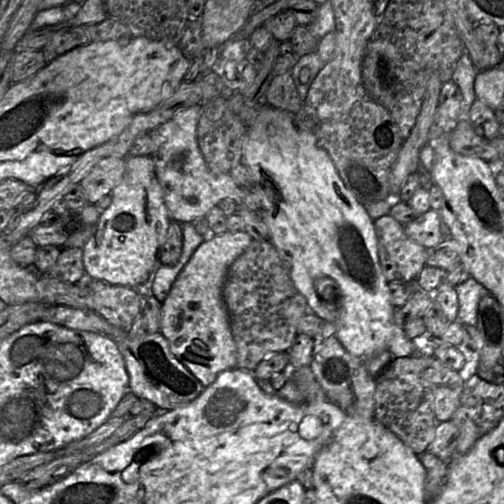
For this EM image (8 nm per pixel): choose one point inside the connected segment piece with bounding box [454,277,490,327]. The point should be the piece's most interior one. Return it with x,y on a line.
470,292

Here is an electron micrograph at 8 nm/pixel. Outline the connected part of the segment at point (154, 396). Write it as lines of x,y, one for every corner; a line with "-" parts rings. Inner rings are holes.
148,333
137,340
131,340
127,334
123,338
114,338
125,362
125,368
129,377
129,392
138,399
152,402
158,411
169,411
186,405
197,398
204,390
200,381
174,356
168,340
161,333

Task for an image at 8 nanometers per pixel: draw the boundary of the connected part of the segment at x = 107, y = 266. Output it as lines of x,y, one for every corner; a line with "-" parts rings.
152,156
125,159
124,177
111,191
111,204
101,211
93,234
82,248
82,259
88,279
138,288
151,279
158,267
159,250
166,240
171,218

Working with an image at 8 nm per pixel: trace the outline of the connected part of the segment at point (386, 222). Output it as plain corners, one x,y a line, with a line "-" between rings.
390,215
374,221
380,265
388,282
412,283
426,265
427,248
412,240
404,231
404,225

